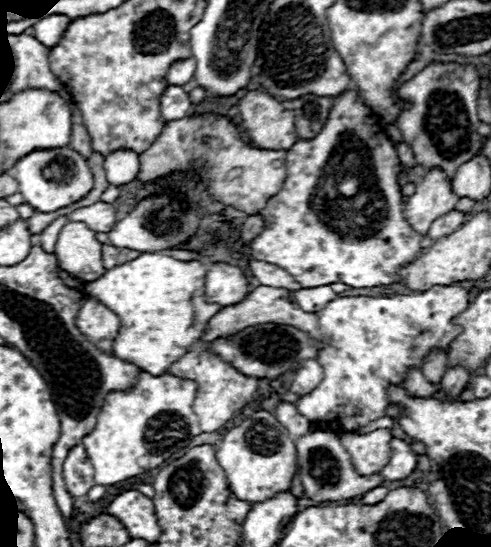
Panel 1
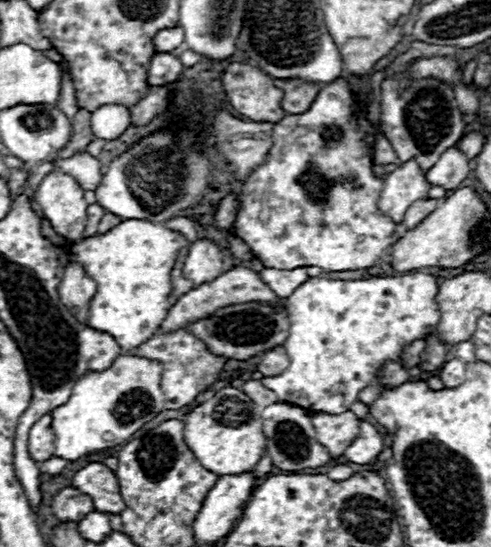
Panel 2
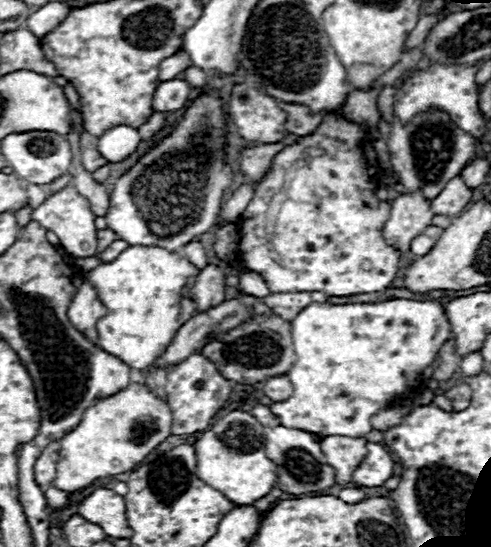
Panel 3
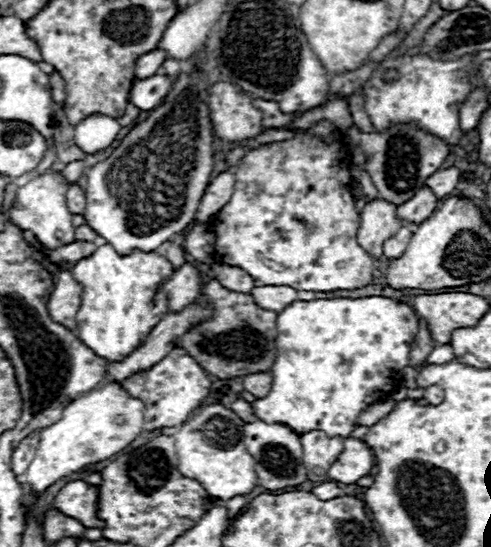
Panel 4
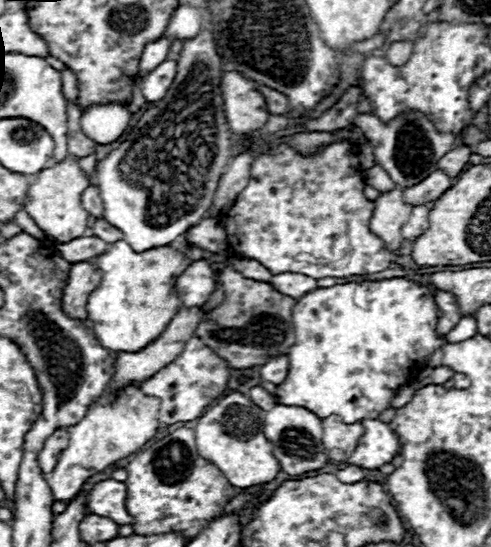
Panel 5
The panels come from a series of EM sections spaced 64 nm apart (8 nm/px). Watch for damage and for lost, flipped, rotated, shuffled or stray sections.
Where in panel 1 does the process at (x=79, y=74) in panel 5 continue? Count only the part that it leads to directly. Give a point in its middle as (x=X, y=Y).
(x=116, y=63)

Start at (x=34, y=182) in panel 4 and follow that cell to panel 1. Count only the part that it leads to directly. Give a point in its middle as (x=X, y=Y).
(x=80, y=251)

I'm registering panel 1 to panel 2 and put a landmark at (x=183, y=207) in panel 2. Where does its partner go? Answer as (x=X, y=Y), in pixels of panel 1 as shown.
(x=197, y=240)

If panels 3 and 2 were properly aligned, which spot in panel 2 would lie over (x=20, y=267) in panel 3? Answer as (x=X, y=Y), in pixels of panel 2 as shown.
(x=8, y=242)

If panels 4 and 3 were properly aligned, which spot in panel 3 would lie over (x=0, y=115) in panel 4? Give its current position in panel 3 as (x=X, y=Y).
(x=19, y=125)

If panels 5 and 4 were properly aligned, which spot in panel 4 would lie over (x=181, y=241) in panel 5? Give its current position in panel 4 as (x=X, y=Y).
(x=164, y=249)

